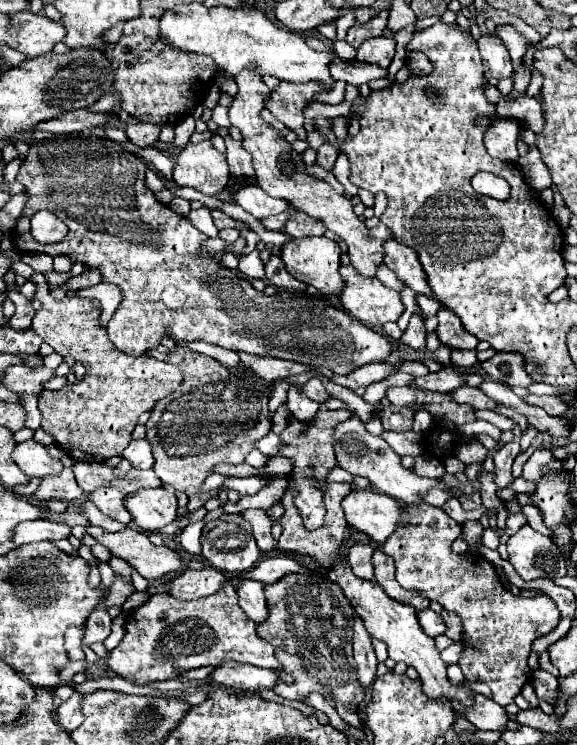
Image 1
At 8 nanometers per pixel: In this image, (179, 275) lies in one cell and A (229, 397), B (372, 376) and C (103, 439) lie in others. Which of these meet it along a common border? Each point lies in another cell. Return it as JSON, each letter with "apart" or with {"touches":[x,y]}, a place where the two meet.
{"A":{"touches":[152,350]},"B":{"touches":[359,367]},"C":{"touches":[119,348]}}

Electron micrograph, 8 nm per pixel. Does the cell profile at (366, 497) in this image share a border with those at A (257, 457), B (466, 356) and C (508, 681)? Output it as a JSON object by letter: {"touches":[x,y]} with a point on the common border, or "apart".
{"A":"apart","B":"apart","C":{"touches":[395,528]}}

